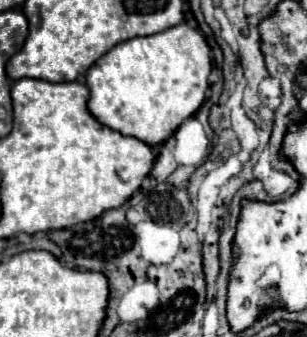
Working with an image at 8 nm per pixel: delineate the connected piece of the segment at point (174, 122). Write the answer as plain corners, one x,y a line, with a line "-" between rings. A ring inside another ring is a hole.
177,24
159,34
137,36
125,40
101,56
85,74
85,86
89,88
87,108
107,128
133,136
149,146
157,146
175,134
175,128
191,118
205,100
211,74
211,50
205,38
189,24

